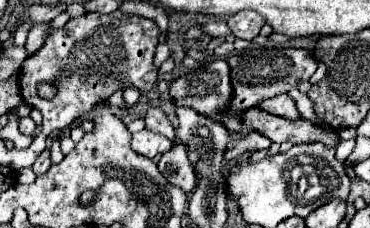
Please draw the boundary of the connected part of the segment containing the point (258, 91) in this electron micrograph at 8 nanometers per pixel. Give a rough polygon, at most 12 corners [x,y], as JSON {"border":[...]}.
{"border":[[253,47],[231,55],[231,111],[307,81],[307,49]]}

